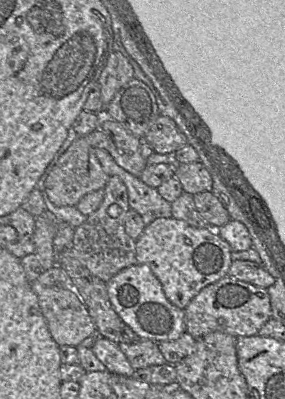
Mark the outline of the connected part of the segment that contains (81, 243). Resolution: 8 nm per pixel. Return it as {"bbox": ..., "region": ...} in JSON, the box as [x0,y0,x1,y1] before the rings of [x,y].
{"bbox":[74,176,136,282],"region":[[[109,176],[100,206],[74,229],[74,256],[91,274],[104,282],[108,282],[115,274],[136,263],[136,240],[127,235],[124,226],[129,209],[125,184],[117,176]]]}

